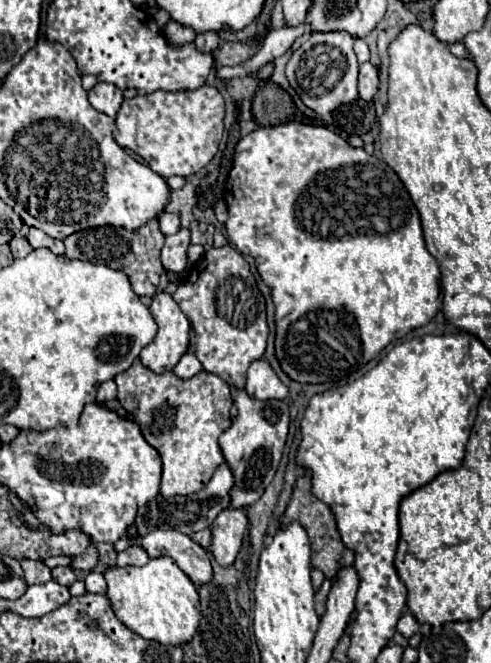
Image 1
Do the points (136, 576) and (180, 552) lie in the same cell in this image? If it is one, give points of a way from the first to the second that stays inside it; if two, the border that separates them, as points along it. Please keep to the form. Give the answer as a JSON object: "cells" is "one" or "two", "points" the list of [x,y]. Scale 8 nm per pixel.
{"cells":"two","points":[[151,558],[171,557],[197,588]]}

